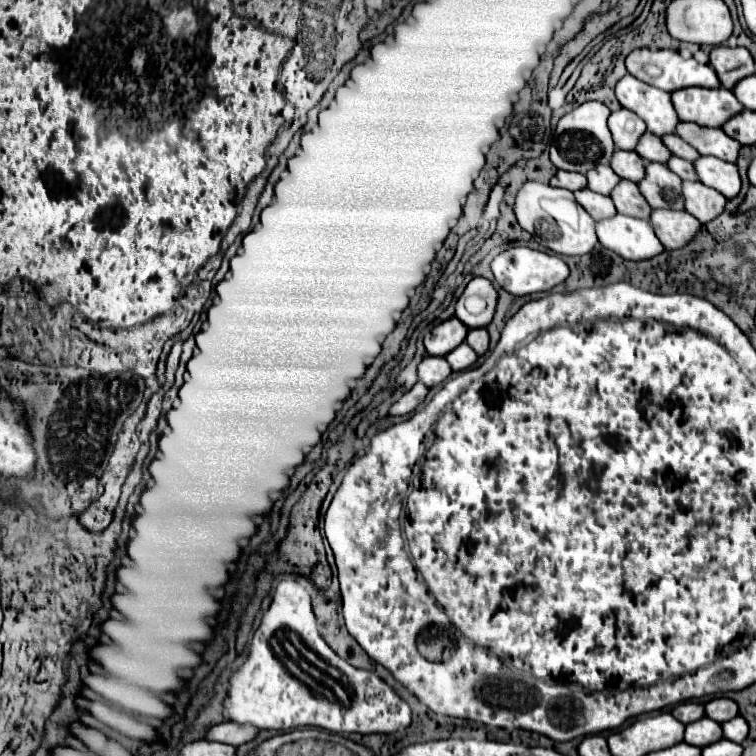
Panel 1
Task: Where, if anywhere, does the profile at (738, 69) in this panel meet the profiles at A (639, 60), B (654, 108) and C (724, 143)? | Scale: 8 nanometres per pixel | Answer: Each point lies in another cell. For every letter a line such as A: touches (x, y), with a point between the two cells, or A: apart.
A: touches (716, 73)
B: apart
C: apart

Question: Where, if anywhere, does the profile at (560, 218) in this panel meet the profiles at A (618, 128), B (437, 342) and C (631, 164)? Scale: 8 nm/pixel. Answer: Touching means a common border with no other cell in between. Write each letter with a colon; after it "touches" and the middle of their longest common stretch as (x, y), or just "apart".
A: apart
B: apart
C: apart

